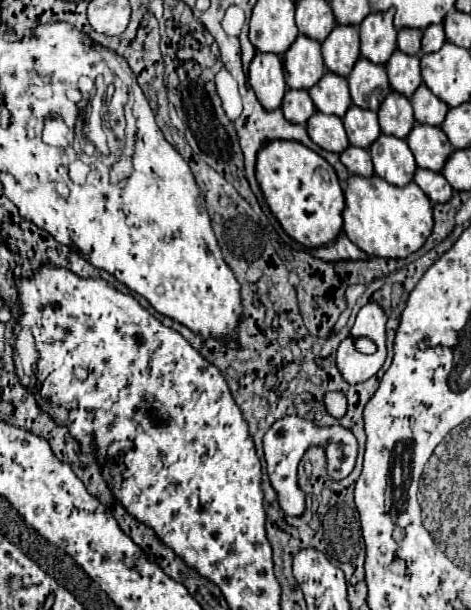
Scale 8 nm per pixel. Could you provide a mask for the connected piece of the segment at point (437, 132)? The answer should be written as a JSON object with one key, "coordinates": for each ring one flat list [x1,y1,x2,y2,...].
{"coordinates":[[416,123,406,141,416,157,418,167,430,169,434,173,442,171,442,165,446,165,446,157,450,157,450,153,454,151,444,131,432,125]]}

